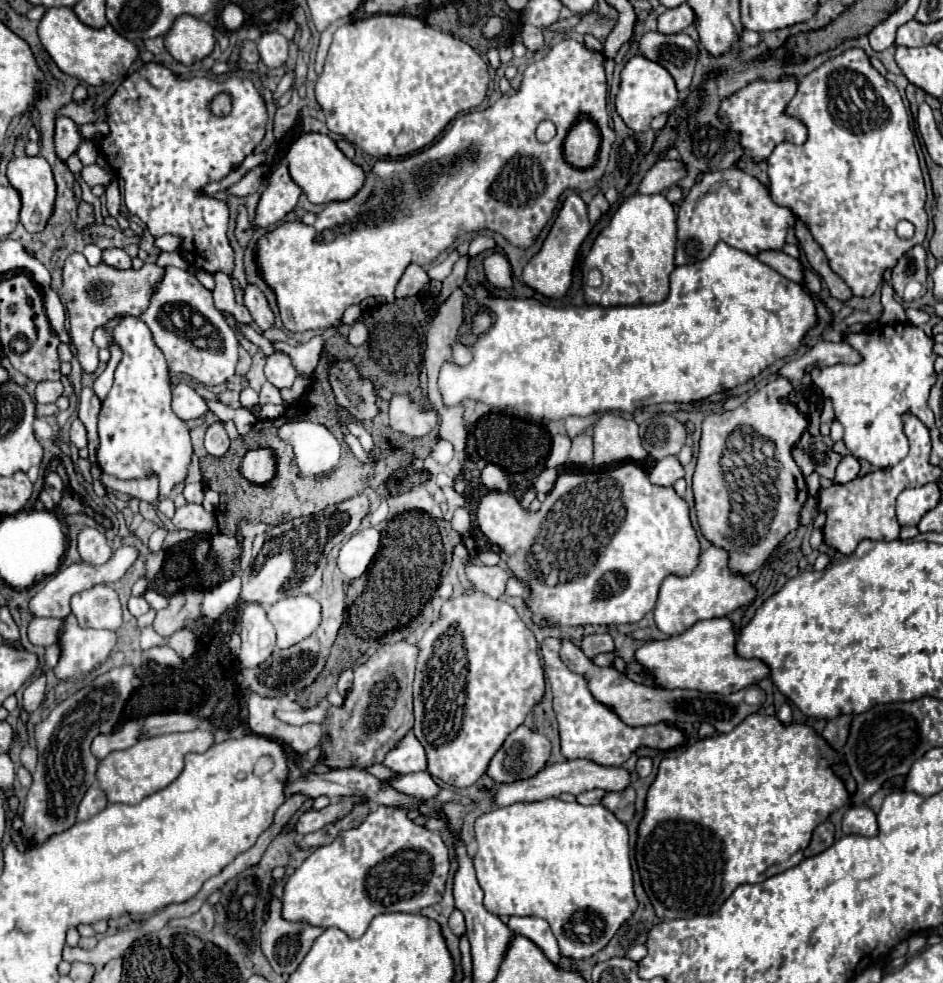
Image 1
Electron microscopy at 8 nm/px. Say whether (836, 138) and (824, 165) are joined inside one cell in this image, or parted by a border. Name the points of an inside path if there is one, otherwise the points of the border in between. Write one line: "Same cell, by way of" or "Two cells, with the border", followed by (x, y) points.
Same cell, by way of (824, 150)

